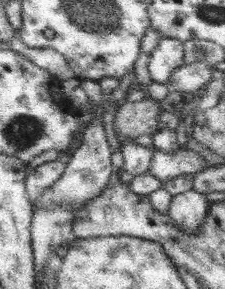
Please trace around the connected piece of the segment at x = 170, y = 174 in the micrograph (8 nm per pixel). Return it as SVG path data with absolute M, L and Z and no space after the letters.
M182 147L173 153L154 150L150 172L166 185L180 175L196 175L208 168L208 160L204 160L200 154L188 147Z

